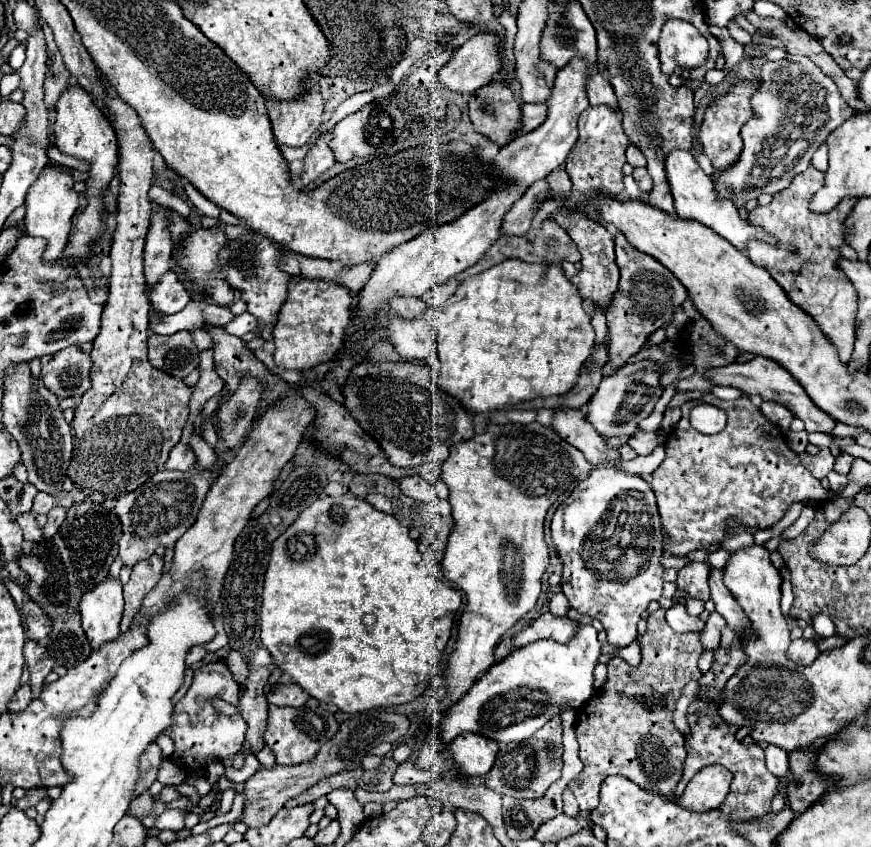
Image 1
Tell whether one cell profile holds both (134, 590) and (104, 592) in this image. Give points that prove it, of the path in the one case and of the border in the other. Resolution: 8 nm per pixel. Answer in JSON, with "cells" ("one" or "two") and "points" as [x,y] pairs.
{"cells":"two","points":[[120,632],[120,622],[124,611],[124,586]]}

